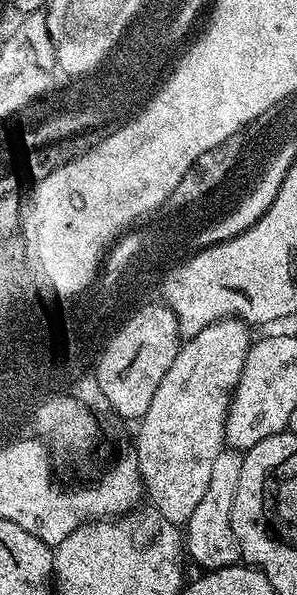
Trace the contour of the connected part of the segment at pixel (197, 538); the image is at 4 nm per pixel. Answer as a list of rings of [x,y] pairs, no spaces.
[[[223,449],[211,467],[210,481],[202,501],[190,514],[183,528],[184,549],[187,558],[204,571],[217,571],[223,567],[235,567],[241,562],[240,546],[234,537],[230,525],[230,509],[234,509],[234,492],[238,490],[238,481],[242,478],[243,454],[235,449]]]

